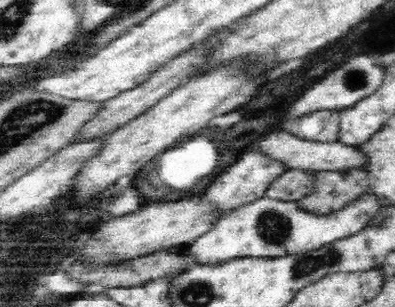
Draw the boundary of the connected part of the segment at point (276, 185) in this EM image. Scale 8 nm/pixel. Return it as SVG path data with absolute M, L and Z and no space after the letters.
M300 170L282 171L276 178L268 182L262 192L268 198L280 200L296 200L310 190L310 173Z

